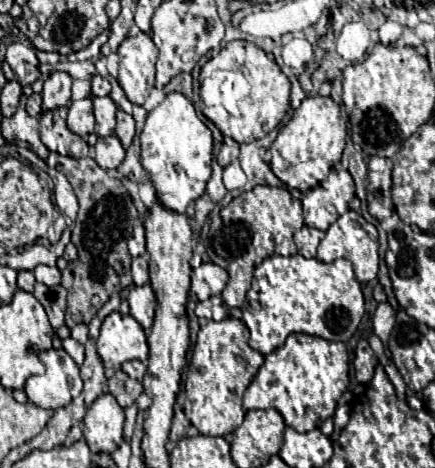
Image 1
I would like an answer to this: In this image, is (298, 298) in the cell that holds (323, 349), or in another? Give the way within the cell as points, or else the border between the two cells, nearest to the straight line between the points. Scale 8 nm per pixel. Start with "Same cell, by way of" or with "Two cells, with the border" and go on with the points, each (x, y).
Two cells, with the border (264, 357), (283, 346), (285, 340), (294, 333), (320, 336), (325, 338), (325, 340), (348, 344)

